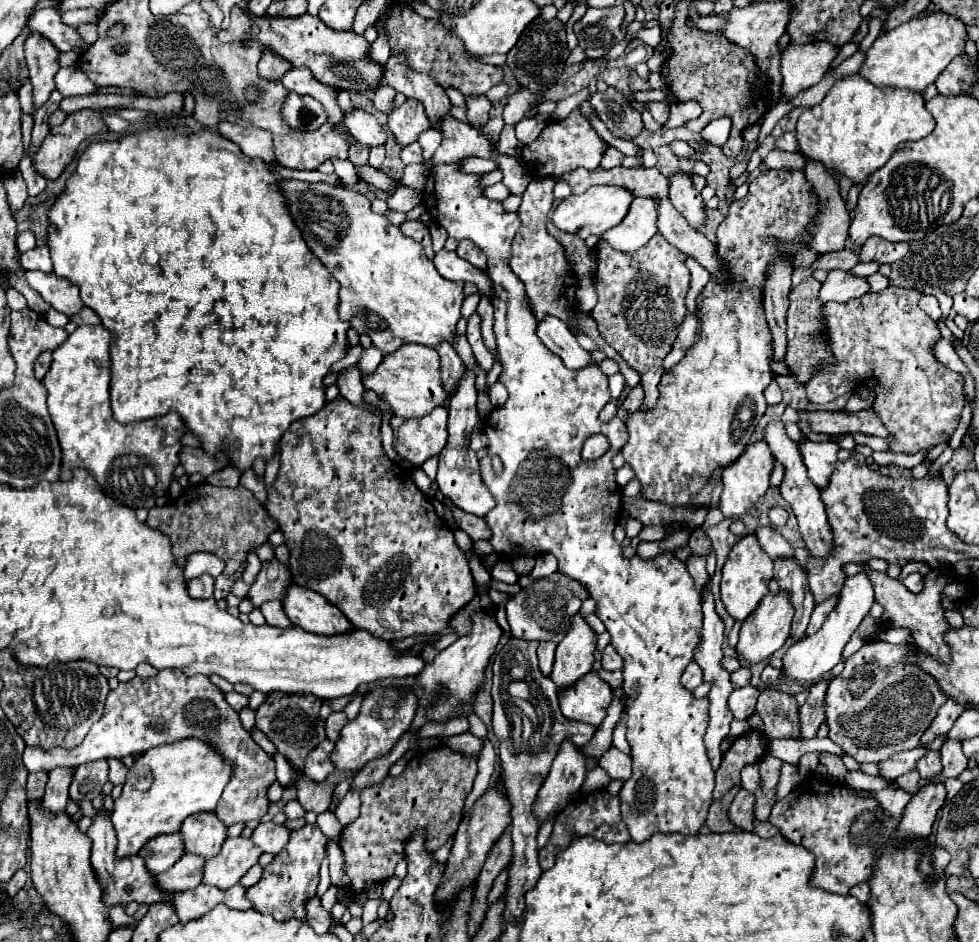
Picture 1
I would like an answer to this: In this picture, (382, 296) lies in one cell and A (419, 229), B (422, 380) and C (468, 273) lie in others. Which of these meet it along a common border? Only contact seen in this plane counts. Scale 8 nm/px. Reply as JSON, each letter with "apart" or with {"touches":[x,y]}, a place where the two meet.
{"A":{"touches":[415,241]},"B":{"touches":[408,343]},"C":{"touches":[443,276]}}

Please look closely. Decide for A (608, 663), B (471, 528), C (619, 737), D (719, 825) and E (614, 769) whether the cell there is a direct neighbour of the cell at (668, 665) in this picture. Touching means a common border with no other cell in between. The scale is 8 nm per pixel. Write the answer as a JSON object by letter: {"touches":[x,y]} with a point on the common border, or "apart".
{"A":{"touches":[618,654]},"B":{"touches":[487,527]},"C":{"touches":[627,739]},"D":{"touches":[707,814]},"E":{"touches":[631,767]}}

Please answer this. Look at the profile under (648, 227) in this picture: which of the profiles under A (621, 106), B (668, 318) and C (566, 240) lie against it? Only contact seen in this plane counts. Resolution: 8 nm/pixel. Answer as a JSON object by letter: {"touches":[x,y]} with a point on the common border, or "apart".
{"A":"apart","B":{"touches":[625,251]},"C":"apart"}

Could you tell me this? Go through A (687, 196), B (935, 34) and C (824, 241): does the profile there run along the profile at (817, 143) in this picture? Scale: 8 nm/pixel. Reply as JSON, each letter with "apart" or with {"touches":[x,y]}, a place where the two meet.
{"A":"apart","B":{"touches":[886,87]},"C":{"touches":[823,165]}}

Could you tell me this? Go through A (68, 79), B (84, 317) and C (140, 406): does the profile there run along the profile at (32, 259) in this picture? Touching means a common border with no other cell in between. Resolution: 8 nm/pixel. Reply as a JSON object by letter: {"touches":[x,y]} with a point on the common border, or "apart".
{"A":"apart","B":"apart","C":{"touches":[50,256]}}

